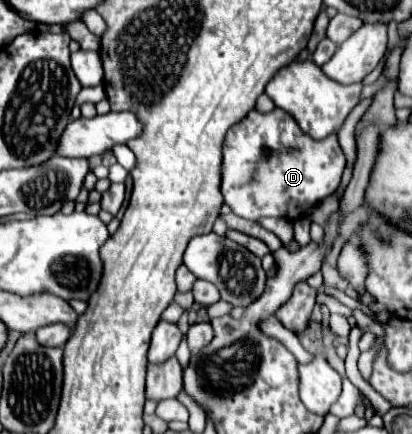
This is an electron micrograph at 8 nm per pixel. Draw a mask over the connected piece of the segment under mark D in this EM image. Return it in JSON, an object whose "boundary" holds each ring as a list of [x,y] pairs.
{"boundary":[[[275,108],[267,114],[251,110],[225,136],[221,192],[225,192],[225,204],[241,218],[253,222],[263,216],[297,220],[313,204],[335,192],[345,164],[337,134],[315,142],[299,130],[295,118],[285,110]]]}

